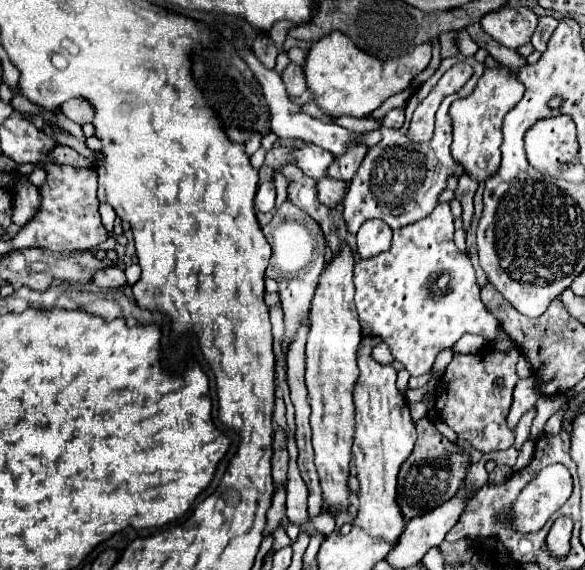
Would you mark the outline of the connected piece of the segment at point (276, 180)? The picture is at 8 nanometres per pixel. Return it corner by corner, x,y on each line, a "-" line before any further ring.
274,172
273,183
276,189
276,205
274,210
278,210
288,197
288,181
280,173

